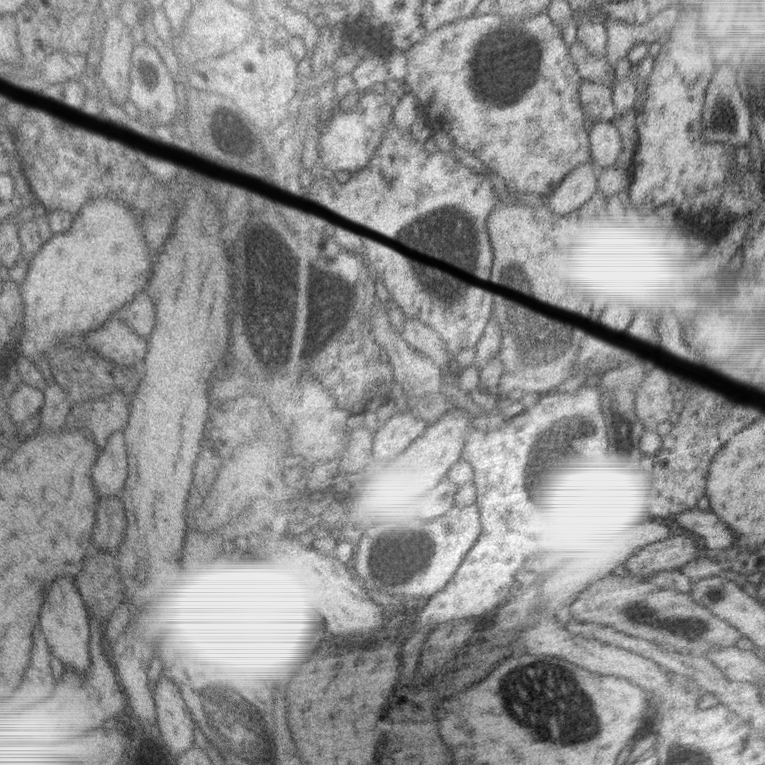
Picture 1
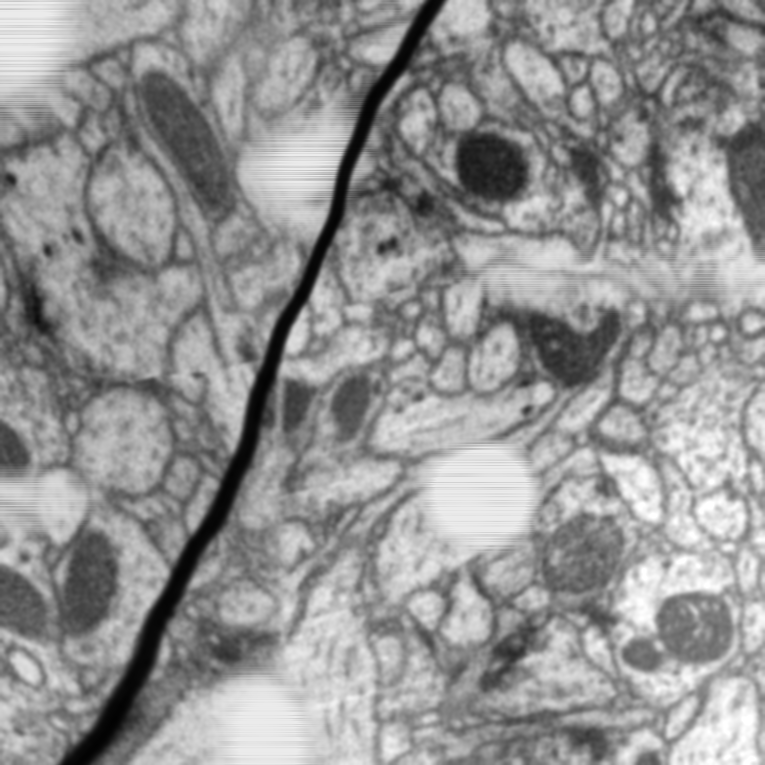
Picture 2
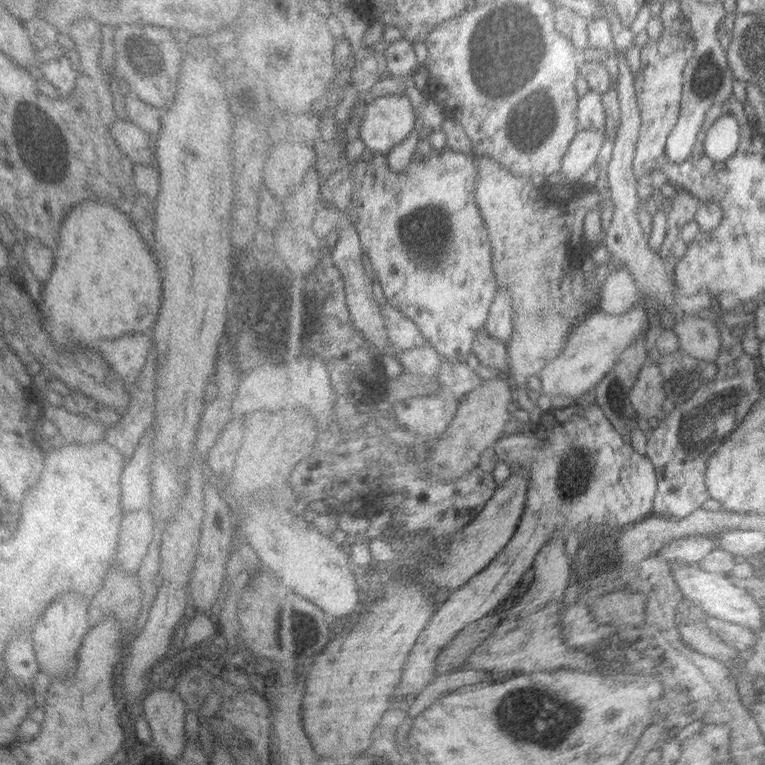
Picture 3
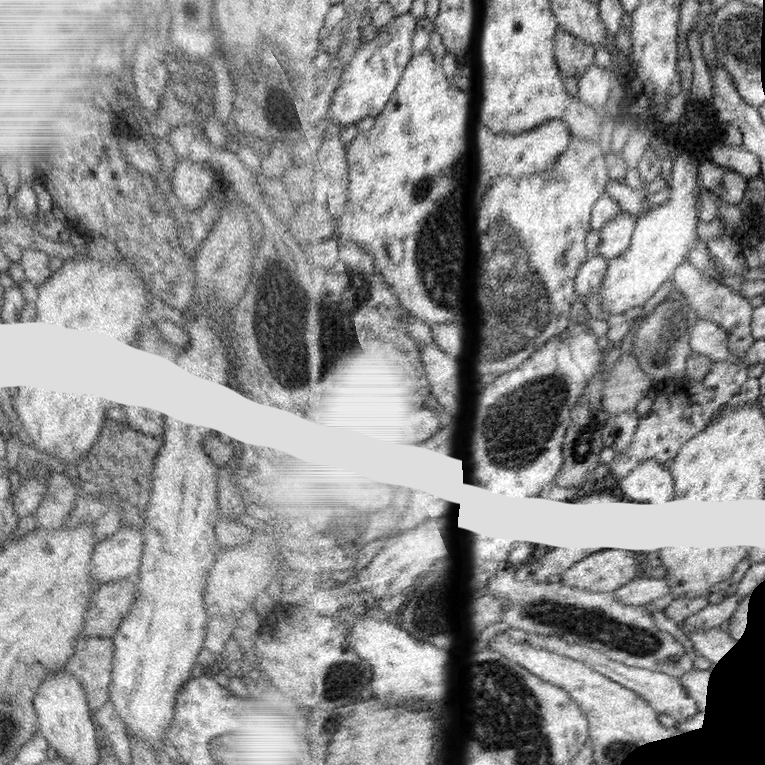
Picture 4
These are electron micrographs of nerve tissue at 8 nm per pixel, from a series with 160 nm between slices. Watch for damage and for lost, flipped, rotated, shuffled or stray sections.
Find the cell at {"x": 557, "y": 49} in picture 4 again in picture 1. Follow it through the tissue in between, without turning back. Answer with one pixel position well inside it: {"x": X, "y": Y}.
{"x": 598, "y": 100}

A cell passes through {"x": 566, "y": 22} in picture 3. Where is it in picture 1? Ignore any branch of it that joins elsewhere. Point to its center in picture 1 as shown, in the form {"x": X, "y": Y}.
{"x": 591, "y": 68}

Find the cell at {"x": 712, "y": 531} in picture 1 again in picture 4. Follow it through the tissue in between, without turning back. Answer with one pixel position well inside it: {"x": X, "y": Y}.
{"x": 651, "y": 484}

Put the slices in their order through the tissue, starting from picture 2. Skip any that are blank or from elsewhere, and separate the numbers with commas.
2, 3, 1, 4

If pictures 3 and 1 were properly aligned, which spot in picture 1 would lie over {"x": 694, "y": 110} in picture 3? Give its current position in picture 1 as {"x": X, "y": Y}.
{"x": 707, "y": 140}

